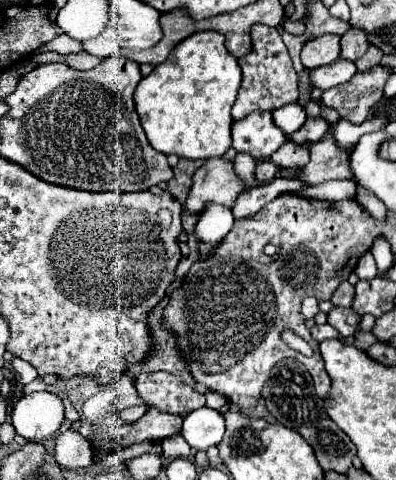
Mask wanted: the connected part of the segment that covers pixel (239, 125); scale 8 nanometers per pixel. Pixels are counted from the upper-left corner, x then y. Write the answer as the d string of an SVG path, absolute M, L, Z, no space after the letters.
M251 112L251 116L233 124L233 148L237 152L269 158L285 142L287 132L275 124L273 112Z

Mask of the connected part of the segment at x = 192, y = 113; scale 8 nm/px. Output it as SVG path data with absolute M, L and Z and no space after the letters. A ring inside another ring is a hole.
M213 30L195 32L187 40L179 42L171 50L171 56L155 66L155 70L143 78L135 92L135 108L141 118L143 130L149 138L149 144L163 154L175 154L189 160L207 160L221 158L231 148L231 106L237 98L241 84L241 68L237 60L225 48L225 36Z

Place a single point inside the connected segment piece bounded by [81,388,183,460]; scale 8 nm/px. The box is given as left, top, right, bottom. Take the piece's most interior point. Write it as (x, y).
(109, 435)

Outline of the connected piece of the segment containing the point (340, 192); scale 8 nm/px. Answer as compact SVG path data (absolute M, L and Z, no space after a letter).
M341 180L341 182L327 182L321 186L305 186L302 192L289 192L307 198L319 198L327 202L337 202L337 200L355 200L357 198L357 182L355 180Z

